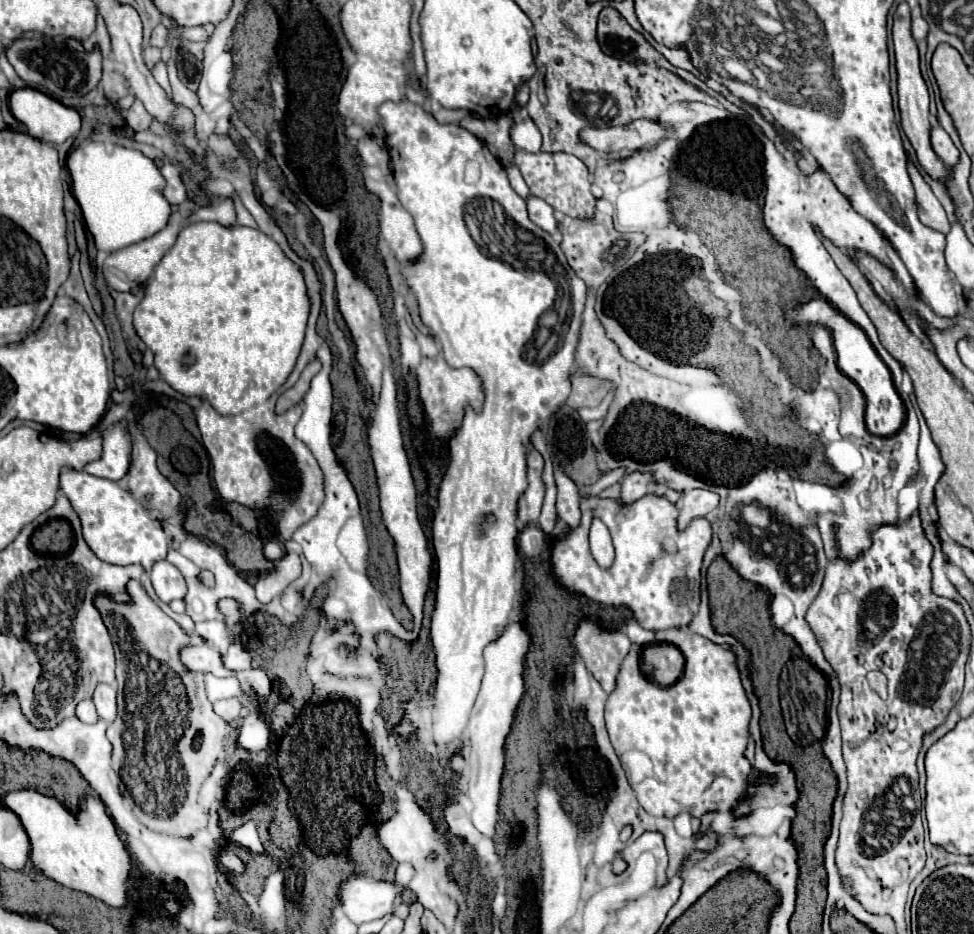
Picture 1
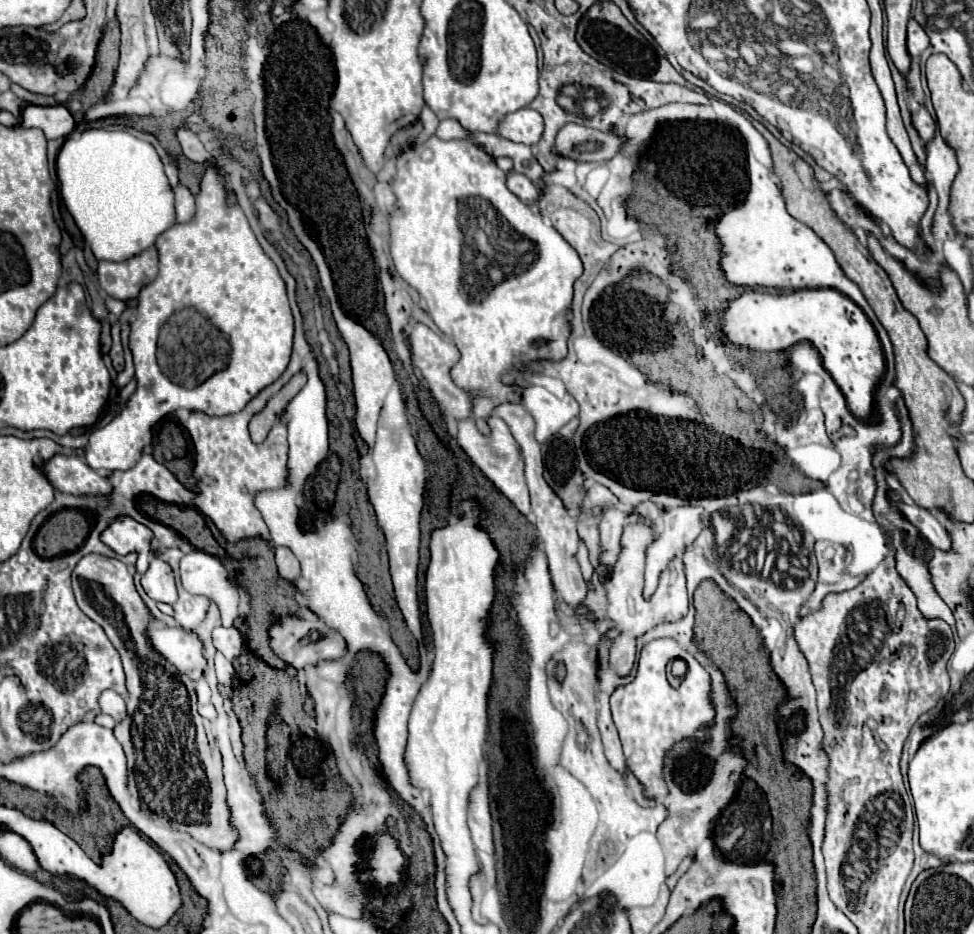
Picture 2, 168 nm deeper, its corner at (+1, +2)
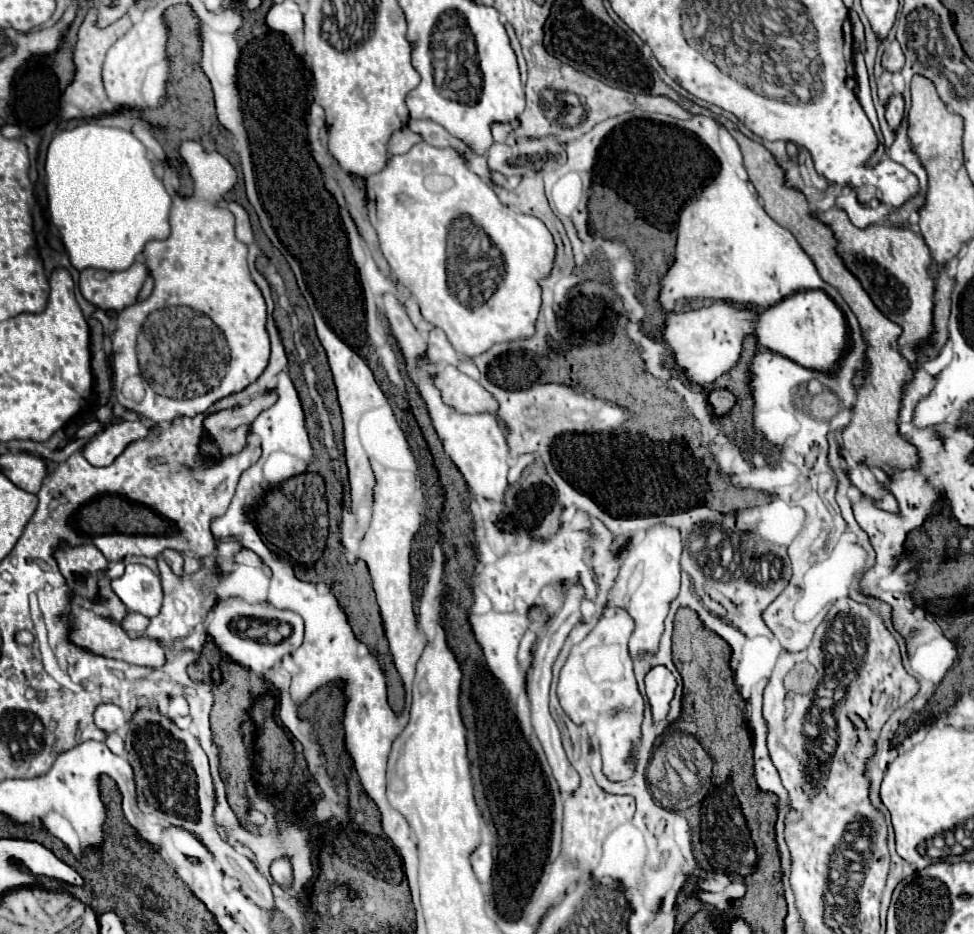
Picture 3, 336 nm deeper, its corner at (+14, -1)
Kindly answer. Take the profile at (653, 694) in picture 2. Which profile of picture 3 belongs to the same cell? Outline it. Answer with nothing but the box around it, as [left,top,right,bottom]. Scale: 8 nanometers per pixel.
[645,665,677,721]

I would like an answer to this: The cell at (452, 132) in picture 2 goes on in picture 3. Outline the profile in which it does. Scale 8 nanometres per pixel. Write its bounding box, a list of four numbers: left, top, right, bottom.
[389,127,421,155]

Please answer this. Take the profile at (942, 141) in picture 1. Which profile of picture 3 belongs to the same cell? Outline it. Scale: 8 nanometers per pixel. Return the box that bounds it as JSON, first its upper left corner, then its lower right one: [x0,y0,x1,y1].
[885,95,905,129]

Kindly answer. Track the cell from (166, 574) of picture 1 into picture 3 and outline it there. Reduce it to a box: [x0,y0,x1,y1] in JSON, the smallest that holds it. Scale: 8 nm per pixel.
[111,565,161,617]

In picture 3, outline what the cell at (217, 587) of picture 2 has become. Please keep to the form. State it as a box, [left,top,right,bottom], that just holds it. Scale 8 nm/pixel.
[163,549,183,577]

